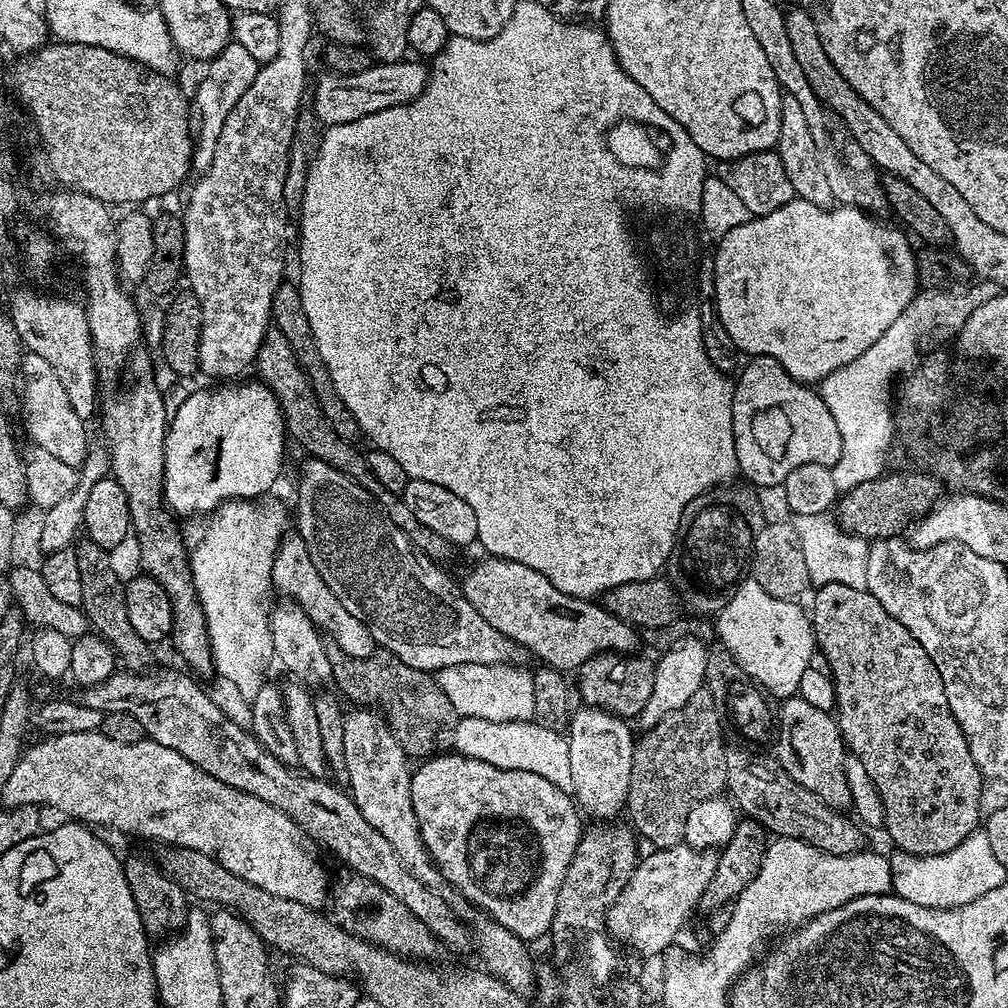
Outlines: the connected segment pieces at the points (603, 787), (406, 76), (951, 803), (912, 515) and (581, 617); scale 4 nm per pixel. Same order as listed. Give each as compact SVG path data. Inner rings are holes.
M587 706L573 711L566 739L570 746L570 774L572 791L581 813L593 816L593 821L616 818L625 811L630 790L630 770L636 749L636 740L628 729L629 721L601 708Z
M411 59L395 60L393 64L376 62L343 74L324 74L328 76L322 77L310 88L311 115L321 125L331 126L342 122L358 122L358 118L366 118L366 114L378 114L378 110L412 104L414 98L421 96L428 85L428 68L415 64L420 62Z
M822 584L815 591L816 597L812 600L812 608L810 607L810 619L812 630L816 634L816 646L819 655L824 655L825 662L823 661L823 663L826 665L828 675L832 677L834 682L836 724L840 727L840 737L844 739L845 749L851 755L856 756L858 762L862 762L866 774L870 774L870 782L876 784L878 794L882 798L882 810L884 811L883 831L888 832L889 838L897 844L895 847L899 851L907 852L910 855L942 855L946 851L954 850L968 835L977 831L979 824L976 823L979 820L981 823L980 795L983 794L986 784L974 762L974 758L970 758L970 746L966 742L963 730L958 726L958 722L950 710L950 702L946 698L946 686L942 686L942 678L938 674L930 654L926 654L926 650L922 650L918 638L914 638L914 634L910 634L910 630L906 630L906 626L902 626L902 622L898 622L898 618L891 616L886 610L886 606L882 606L882 602L878 602L878 598L874 598L874 594L868 591L867 587L855 584Z
M907 470L892 472L862 482L845 491L834 505L834 516L845 532L853 532L871 542L881 538L892 538L907 529L917 518L926 515L940 503L945 495L945 481L939 475L926 471Z
M498 556L483 559L465 574L464 580L462 579L465 598L470 602L470 606L474 606L474 610L478 610L478 614L482 614L482 618L486 618L486 622L490 622L490 626L494 626L494 630L498 630L498 634L510 638L515 644L521 644L535 659L536 656L540 659L541 665L572 674L600 652L632 654L639 649L636 648L640 644L639 638L636 637L639 636L637 629L614 618L614 614L604 609L603 603L562 594L562 590L558 590L554 582L550 582L550 578L538 574L538 570L530 570L530 566L522 566L522 562L501 560Z

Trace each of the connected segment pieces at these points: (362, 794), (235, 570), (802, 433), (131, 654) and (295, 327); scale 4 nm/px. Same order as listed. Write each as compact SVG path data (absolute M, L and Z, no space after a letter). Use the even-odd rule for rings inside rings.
M360 706L356 712L348 712L344 718L344 772L348 776L347 791L352 801L362 810L362 818L394 846L394 854L428 888L439 889L442 877L428 856L426 846L420 837L418 818L414 814L412 801L412 774L408 768L410 758L402 750L398 738L390 730L387 720L379 711L368 706Z
M226 500L215 512L211 513L208 529L204 537L190 552L192 565L192 581L196 587L196 596L206 618L208 641L212 647L212 666L215 675L221 676L228 684L236 687L238 695L244 702L250 702L260 687L266 682L264 671L268 668L268 659L273 659L272 635L268 618L269 605L264 605L264 599L272 588L272 567L280 541L286 535L284 523L289 523L290 516L276 504L260 505L251 500Z
M753 356L747 363L744 369L739 369L740 377L735 377L732 390L732 429L739 475L744 475L749 480L745 481L757 489L779 489L790 470L798 470L798 466L817 464L827 468L834 467L842 453L842 439L837 423L834 422L834 414L830 414L819 391L790 378L784 367L769 356Z
M84 538L75 545L78 558L78 571L82 574L82 602L88 623L94 629L95 635L100 636L112 648L119 663L128 670L144 670L152 660L153 649L134 631L134 626L126 614L125 581L120 580L118 573L112 569L109 549L98 546L93 540Z
M281 282L274 294L272 324L278 330L282 330L282 334L286 334L286 338L290 342L290 350L294 350L294 354L298 358L298 362L318 398L318 406L322 410L322 414L326 414L326 422L330 422L330 426L334 426L334 434L353 442L359 441L362 433L358 422L350 414L350 410L346 410L346 402L342 402L342 398L338 398L338 394L330 382L330 374L326 370L326 362L322 362L322 354L318 354L318 346L314 346L314 338L310 334L310 322L306 318L306 310L302 310L299 287L295 283L288 283Z

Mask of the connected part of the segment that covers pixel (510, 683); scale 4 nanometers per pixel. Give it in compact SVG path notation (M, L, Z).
M463 664L435 673L436 684L450 698L457 717L486 718L486 722L522 722L534 717L534 682L527 667L509 664Z

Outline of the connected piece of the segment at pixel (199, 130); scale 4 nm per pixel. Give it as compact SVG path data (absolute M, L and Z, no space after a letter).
M230 42L222 51L207 61L204 77L200 80L200 85L196 88L196 93L190 96L190 120L194 125L194 147L192 150L192 172L203 174L210 166L210 162L214 160L214 146L218 146L218 134L222 134L222 126L226 126L226 118L230 114L230 110L234 110L234 106L238 106L238 98L242 98L242 94L246 94L246 90L250 90L250 82L254 82L254 78L258 74L261 64L253 56L250 55L243 46L238 46L234 42Z

